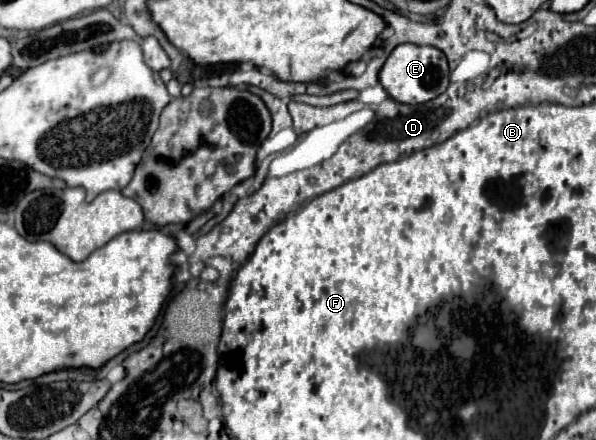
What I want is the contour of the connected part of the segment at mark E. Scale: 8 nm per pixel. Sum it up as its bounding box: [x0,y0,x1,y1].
[379,44,449,104]

